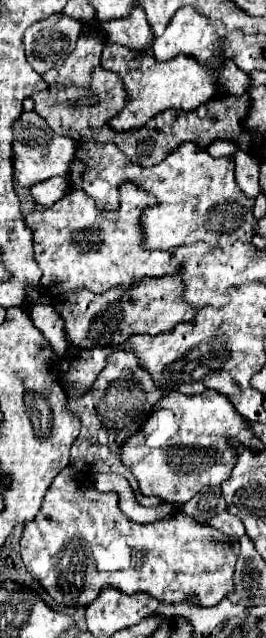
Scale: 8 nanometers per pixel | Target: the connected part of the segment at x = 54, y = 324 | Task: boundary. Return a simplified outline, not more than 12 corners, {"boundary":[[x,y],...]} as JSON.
{"boundary":[[33,308],[31,320],[59,356],[67,352],[61,316],[53,308]]}

